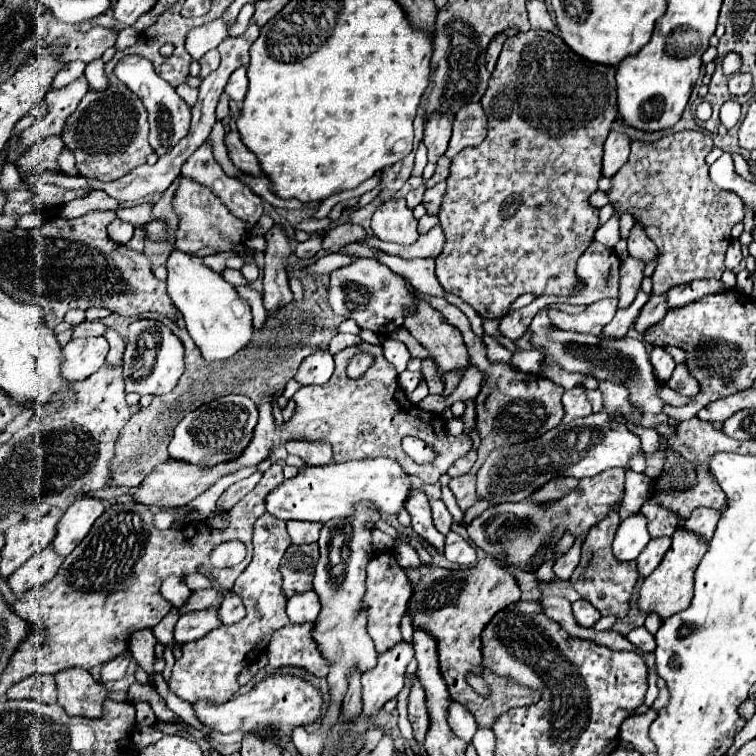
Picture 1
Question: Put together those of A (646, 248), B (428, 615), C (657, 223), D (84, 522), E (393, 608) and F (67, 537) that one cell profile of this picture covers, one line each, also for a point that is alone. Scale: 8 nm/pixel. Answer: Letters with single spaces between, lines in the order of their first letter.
A
B
C
D F
E

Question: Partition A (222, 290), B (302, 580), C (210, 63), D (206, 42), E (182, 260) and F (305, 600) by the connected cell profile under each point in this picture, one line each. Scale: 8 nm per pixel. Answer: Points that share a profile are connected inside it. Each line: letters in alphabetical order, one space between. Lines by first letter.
A E
B
C
D
F

